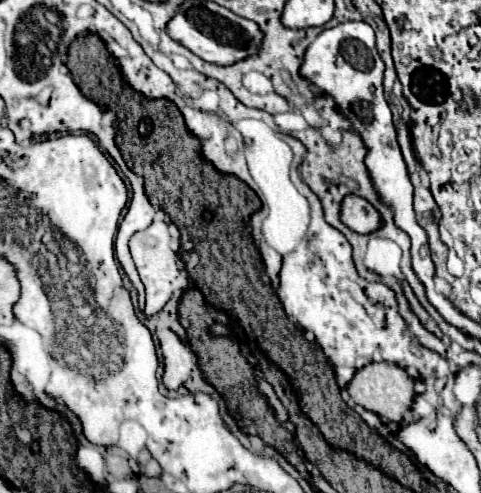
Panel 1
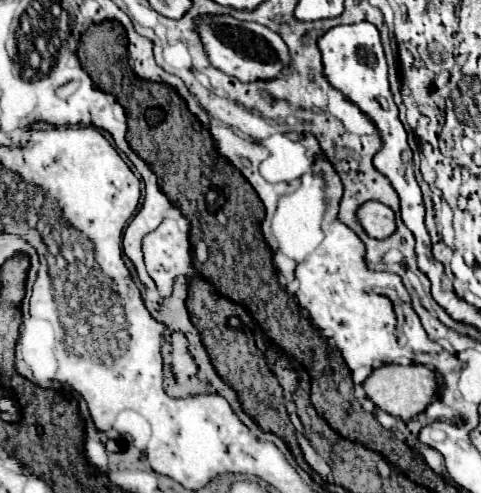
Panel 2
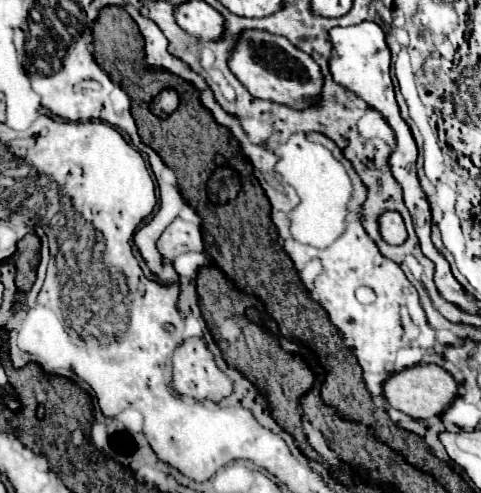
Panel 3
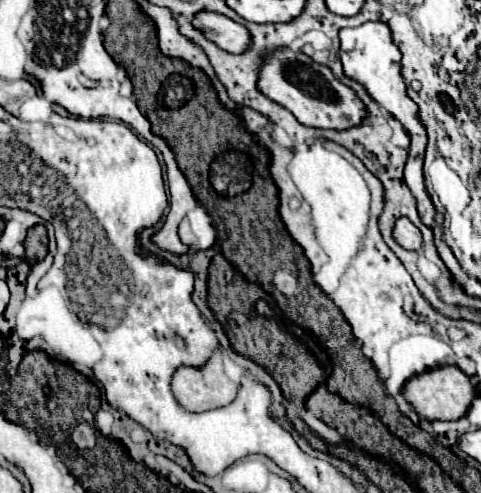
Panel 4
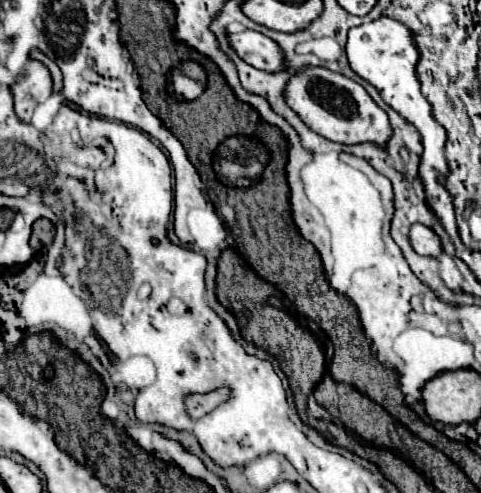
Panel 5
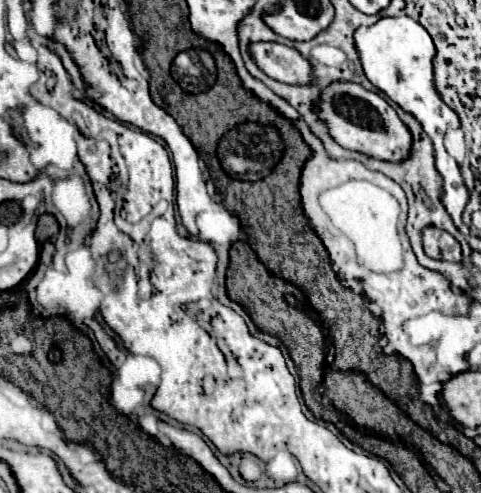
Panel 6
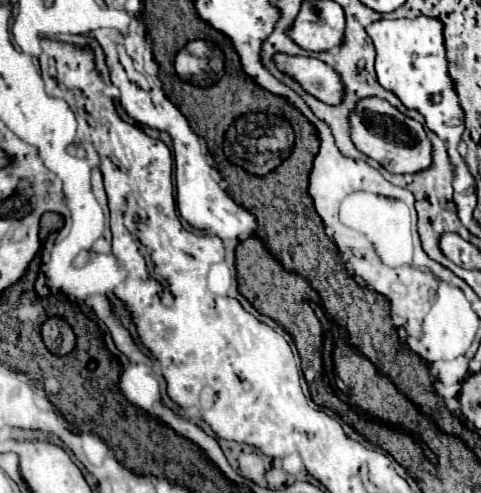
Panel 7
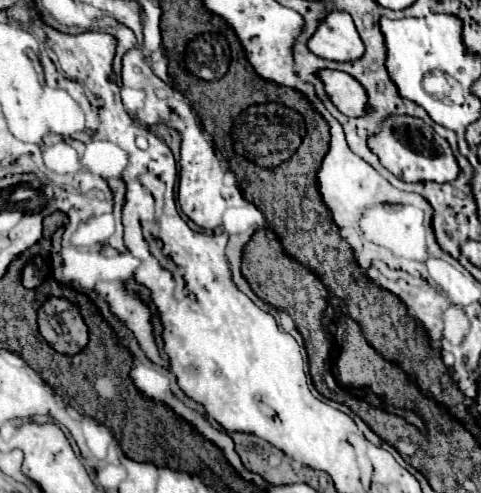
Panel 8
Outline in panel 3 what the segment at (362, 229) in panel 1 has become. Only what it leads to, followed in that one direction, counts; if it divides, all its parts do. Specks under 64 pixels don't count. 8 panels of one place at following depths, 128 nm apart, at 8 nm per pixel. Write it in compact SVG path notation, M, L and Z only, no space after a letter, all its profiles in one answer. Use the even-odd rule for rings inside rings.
M382 212L380 220L380 234L388 244L402 244L406 240L406 226L398 212Z

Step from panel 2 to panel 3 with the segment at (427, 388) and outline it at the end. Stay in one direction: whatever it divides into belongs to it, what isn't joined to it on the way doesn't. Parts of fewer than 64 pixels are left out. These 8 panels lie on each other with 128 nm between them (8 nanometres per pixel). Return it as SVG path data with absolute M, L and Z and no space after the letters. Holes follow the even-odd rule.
M420 362L412 368L404 368L400 372L394 372L384 382L384 396L390 402L390 406L412 416L414 420L424 420L428 416L442 414L456 398L456 392L458 392L458 382L454 380L454 376L450 372L446 372L442 366L424 364L424 362Z

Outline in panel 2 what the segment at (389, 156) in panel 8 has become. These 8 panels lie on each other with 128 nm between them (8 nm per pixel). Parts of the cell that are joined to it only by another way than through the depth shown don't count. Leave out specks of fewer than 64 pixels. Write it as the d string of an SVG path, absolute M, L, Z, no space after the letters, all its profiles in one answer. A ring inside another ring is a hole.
M204 14L198 16L194 24L210 64L228 76L236 76L242 82L276 78L290 64L290 54L280 34L258 22L242 22L226 14Z

